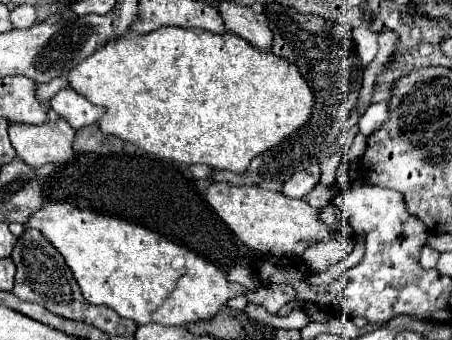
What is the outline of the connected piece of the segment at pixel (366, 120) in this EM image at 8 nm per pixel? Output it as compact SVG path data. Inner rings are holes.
M382 100L382 102L372 104L372 106L366 110L366 114L364 114L364 116L360 118L360 122L358 122L360 132L362 132L364 136L374 134L376 130L380 130L380 128L386 124L386 120L388 120L388 106L390 106L390 100Z

